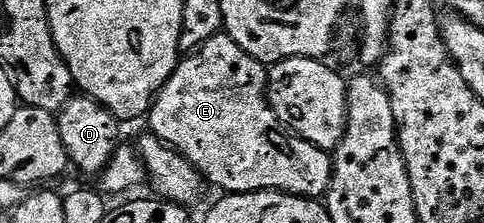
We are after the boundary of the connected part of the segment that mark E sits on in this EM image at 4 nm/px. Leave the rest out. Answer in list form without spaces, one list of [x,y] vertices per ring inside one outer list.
[[[223,31],[217,33],[212,39],[208,39],[202,44],[202,48],[183,56],[174,73],[164,83],[162,90],[158,92],[158,96],[154,98],[154,104],[150,107],[148,114],[150,120],[149,132],[155,137],[159,137],[166,142],[171,148],[178,150],[183,156],[189,158],[190,162],[196,166],[200,173],[212,184],[219,185],[222,191],[226,193],[255,193],[258,189],[279,189],[281,193],[297,193],[299,197],[308,197],[318,199],[325,194],[330,187],[330,178],[334,175],[334,163],[331,154],[327,150],[322,149],[318,145],[312,144],[299,133],[291,131],[288,126],[283,123],[276,115],[276,111],[270,108],[268,100],[268,69],[263,62],[257,61],[248,51],[244,51],[241,47],[231,39],[229,33]]]

